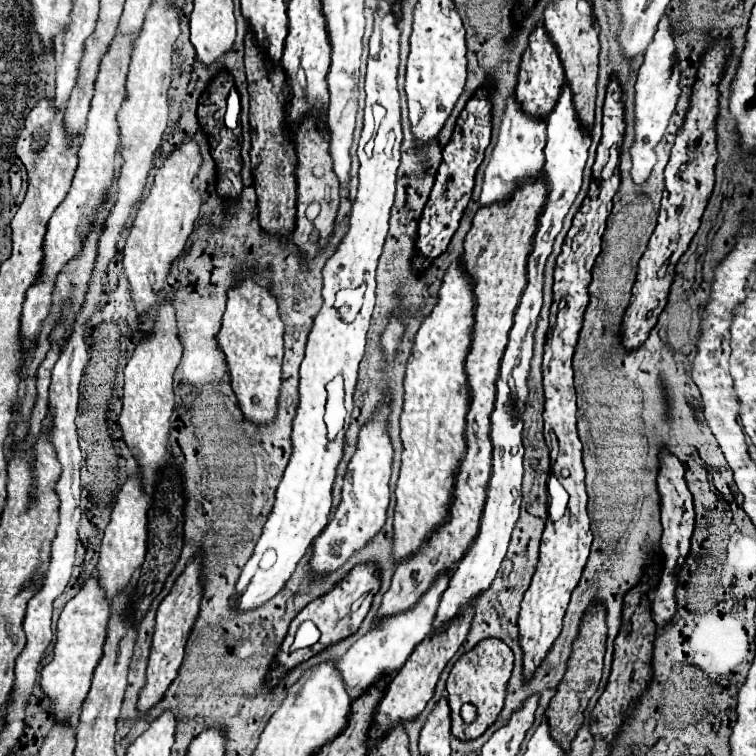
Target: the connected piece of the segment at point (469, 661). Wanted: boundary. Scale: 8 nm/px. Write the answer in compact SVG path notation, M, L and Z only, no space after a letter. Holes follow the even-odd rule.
M488 638L488 640L482 640L474 650L466 652L454 664L450 678L448 678L448 690L450 690L448 706L452 710L452 734L458 740L462 740L462 742L476 740L478 736L482 736L486 732L488 726L492 726L496 722L496 718L502 710L502 704L504 704L506 684L508 684L510 674L512 674L512 662L514 662L512 650L502 640ZM462 704L476 706L478 714L476 714L476 720L472 724L466 724L462 720L462 716L460 716Z

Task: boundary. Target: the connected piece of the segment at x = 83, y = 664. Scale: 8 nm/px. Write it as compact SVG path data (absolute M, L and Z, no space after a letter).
M92 574L80 588L80 592L64 606L52 660L42 668L42 688L46 696L52 700L56 710L56 718L78 718L80 706L90 690L92 672L102 658L102 646L106 638L106 624L110 618L110 604L106 600L106 592L98 582L98 574Z

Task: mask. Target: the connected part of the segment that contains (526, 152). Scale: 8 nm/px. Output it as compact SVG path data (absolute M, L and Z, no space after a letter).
M512 94L506 100L500 132L498 132L498 142L492 150L492 158L486 166L484 174L484 186L480 194L480 206L490 206L498 202L506 202L512 192L530 176L536 176L542 170L542 160L544 160L544 144L546 144L546 120L536 118L526 114L520 104L516 102L516 96Z

